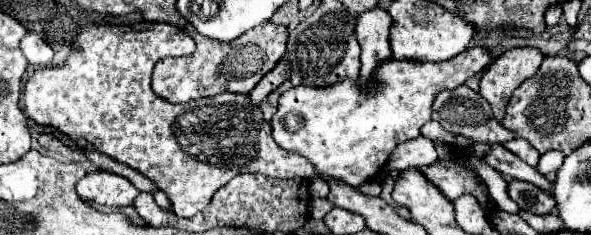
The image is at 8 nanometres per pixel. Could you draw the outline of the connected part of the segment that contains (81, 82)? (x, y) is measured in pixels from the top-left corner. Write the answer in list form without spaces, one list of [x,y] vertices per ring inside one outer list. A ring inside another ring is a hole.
[[[140,22],[140,24],[134,24],[134,26],[94,26],[94,24],[86,24],[86,26],[82,28],[82,32],[78,34],[78,38],[74,40],[72,52],[68,54],[68,58],[64,60],[62,66],[36,70],[36,72],[28,78],[28,82],[26,82],[26,86],[24,86],[24,112],[26,112],[26,116],[28,116],[30,120],[34,120],[36,124],[44,124],[44,126],[54,126],[54,128],[58,128],[60,132],[64,132],[66,136],[70,136],[82,150],[98,150],[98,152],[102,152],[102,154],[106,154],[106,156],[110,156],[110,158],[114,158],[114,160],[118,160],[118,162],[122,162],[122,164],[134,168],[134,170],[138,170],[140,174],[148,176],[150,180],[154,180],[154,182],[158,184],[158,188],[168,194],[168,198],[172,200],[172,206],[174,206],[172,210],[174,210],[174,214],[180,216],[180,218],[192,218],[194,214],[202,212],[202,210],[210,204],[214,192],[216,192],[218,188],[226,186],[234,176],[238,176],[238,174],[242,174],[242,172],[256,172],[256,174],[264,174],[264,176],[268,176],[268,178],[284,178],[284,180],[290,180],[290,178],[306,178],[306,180],[310,180],[310,178],[314,178],[314,176],[316,176],[316,174],[314,174],[314,166],[312,166],[306,158],[282,150],[282,148],[272,140],[270,124],[264,120],[260,108],[254,106],[252,100],[250,100],[246,94],[224,92],[224,94],[218,94],[218,96],[214,96],[214,98],[192,100],[192,102],[186,102],[186,104],[172,104],[172,102],[160,98],[160,96],[152,90],[150,80],[152,80],[154,64],[156,64],[158,60],[162,60],[162,58],[166,58],[166,56],[186,56],[186,54],[192,54],[194,50],[196,50],[194,40],[192,40],[184,30],[174,28],[172,24],[162,24],[162,22]]]

